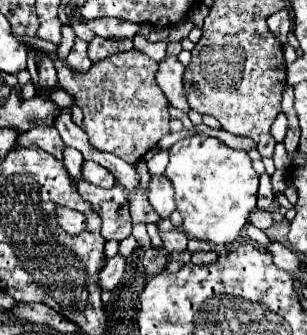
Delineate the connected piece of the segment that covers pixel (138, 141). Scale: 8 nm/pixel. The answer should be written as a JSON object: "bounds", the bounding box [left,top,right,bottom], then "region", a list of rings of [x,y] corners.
{"bounds":[34,48,170,164],"region":[[[34,48],[36,66],[42,56],[48,54],[58,72],[58,84],[68,94],[72,94],[74,104],[84,112],[84,132],[88,134],[92,146],[100,152],[110,152],[128,164],[136,164],[144,158],[144,154],[170,132],[168,122],[168,100],[160,86],[156,84],[158,62],[142,54],[140,50],[130,50],[124,54],[116,54],[116,58],[108,58],[104,62],[94,64],[88,72],[80,74],[70,70],[66,62],[62,62],[56,54]]]}

